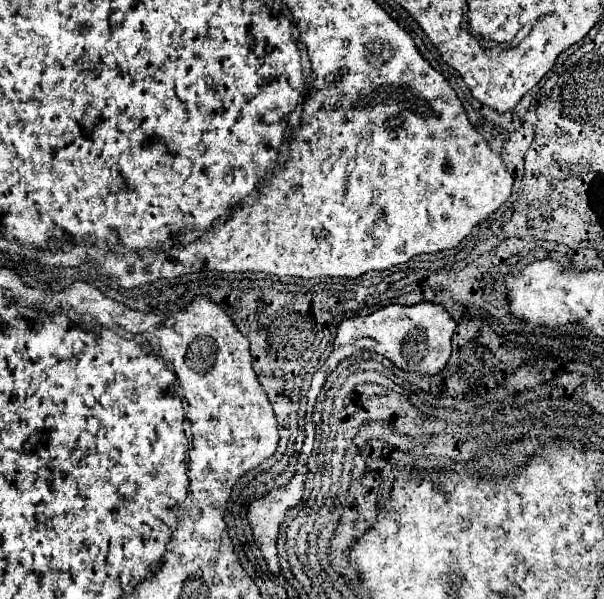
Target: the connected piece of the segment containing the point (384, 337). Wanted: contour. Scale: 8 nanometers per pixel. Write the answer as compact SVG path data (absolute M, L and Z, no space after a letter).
M418 303L418 305L410 305L410 307L404 307L404 305L386 305L386 307L382 307L382 309L378 309L378 311L374 311L374 313L370 313L370 315L356 315L356 317L348 317L348 319L344 319L342 323L340 323L340 327L338 327L338 335L336 335L336 341L334 341L334 348L327 360L316 373L314 374L311 387L307 393L307 403L306 407L308 407L308 399L318 399L321 394L322 387L324 386L324 381L326 381L328 375L332 373L334 369L339 365L339 363L346 359L346 357L350 357L352 353L356 353L356 351L374 351L374 353L378 353L378 355L382 355L382 357L388 357L398 369L402 369L402 371L408 371L408 373L418 373L418 375L436 375L438 371L442 371L444 369L444 365L446 365L446 361L448 361L448 357L450 357L450 339L452 339L452 333L454 333L454 329L456 329L456 321L448 315L448 311L442 307L442 305L430 305L430 303Z

